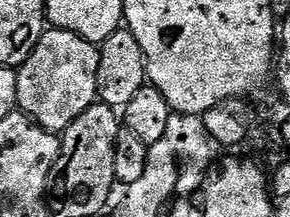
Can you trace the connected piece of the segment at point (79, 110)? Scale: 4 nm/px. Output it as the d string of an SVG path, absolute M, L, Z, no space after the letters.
M51 27L36 42L36 50L18 73L18 108L42 128L65 133L71 122L80 118L98 100L99 45L88 42L63 28Z

